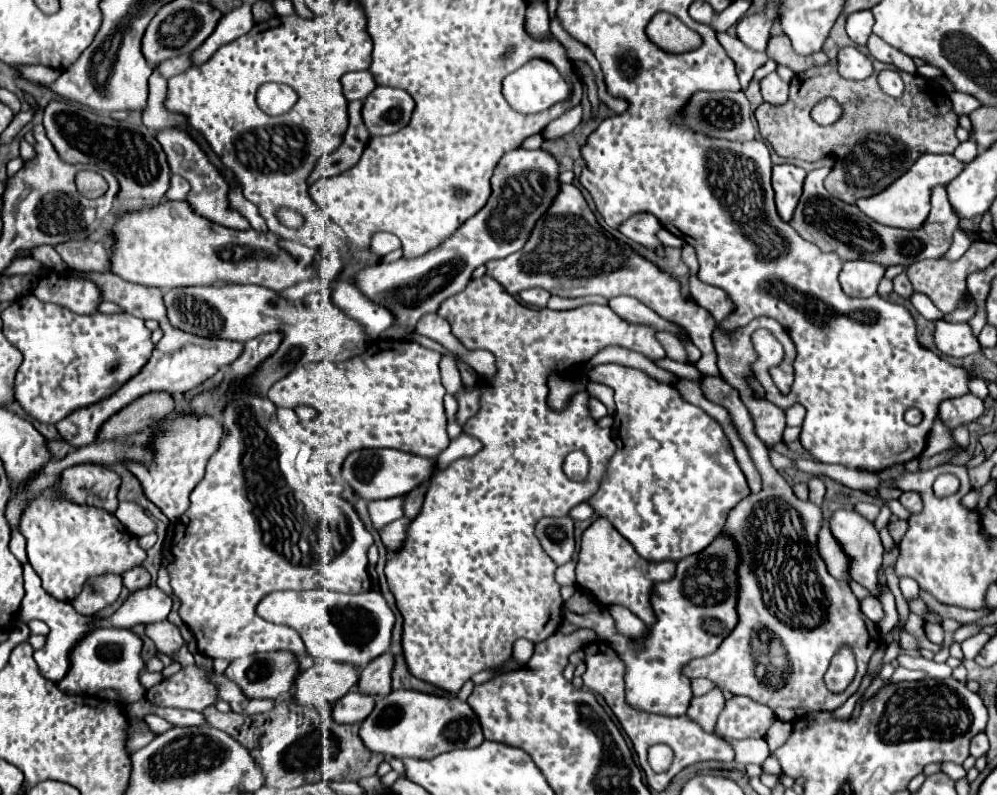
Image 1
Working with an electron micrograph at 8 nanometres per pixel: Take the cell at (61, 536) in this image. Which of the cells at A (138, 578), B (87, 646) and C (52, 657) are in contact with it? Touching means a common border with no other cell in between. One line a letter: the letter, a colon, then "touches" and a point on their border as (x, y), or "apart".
A: touches (130, 569)
B: apart
C: touches (43, 587)

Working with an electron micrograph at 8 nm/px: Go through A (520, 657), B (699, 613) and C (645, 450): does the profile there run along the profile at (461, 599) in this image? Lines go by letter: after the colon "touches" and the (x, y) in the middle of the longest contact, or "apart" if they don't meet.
A: touches (516, 640)
B: touches (561, 613)
C: touches (608, 463)

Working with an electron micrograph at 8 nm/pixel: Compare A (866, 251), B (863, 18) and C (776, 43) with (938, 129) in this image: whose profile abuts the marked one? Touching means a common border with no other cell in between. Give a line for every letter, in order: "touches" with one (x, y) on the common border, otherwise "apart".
A: touches (834, 195)
B: touches (847, 33)
C: touches (817, 65)

